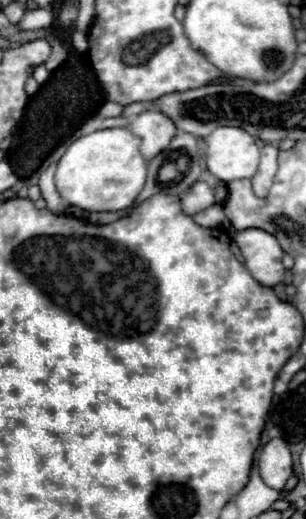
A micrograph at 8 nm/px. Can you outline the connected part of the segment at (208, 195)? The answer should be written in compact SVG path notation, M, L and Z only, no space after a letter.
M196 182L180 200L182 200L182 212L188 216L202 212L204 208L208 208L216 202L214 190L206 182Z

